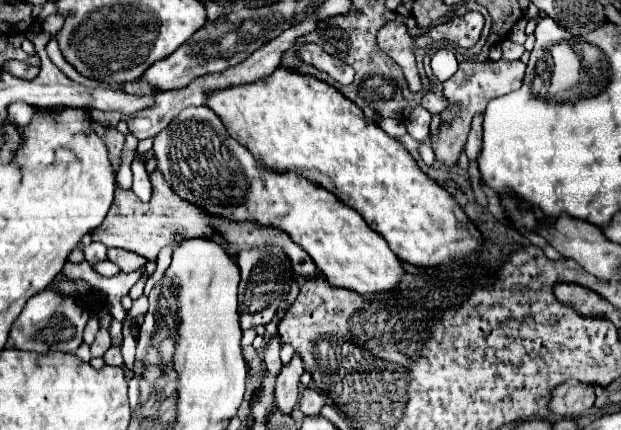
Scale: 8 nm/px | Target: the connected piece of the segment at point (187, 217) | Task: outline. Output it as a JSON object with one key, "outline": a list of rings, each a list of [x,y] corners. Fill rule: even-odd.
{"outline":[[[158,169],[150,175],[150,183],[152,183],[152,199],[148,203],[142,203],[130,189],[116,187],[114,203],[112,209],[108,211],[108,217],[96,231],[90,231],[92,241],[102,241],[106,247],[126,249],[156,261],[158,251],[172,243],[174,233],[180,233],[184,237],[214,235],[214,229],[206,221],[206,211],[176,197],[176,193],[172,193],[168,181],[164,181],[164,175]]]}

